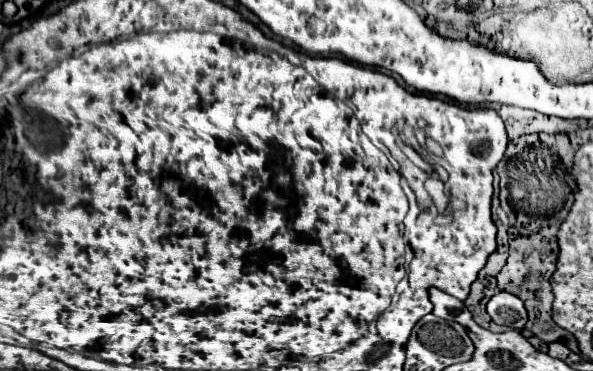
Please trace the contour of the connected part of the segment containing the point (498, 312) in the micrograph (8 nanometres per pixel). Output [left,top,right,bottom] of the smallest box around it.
[488,292,528,330]

